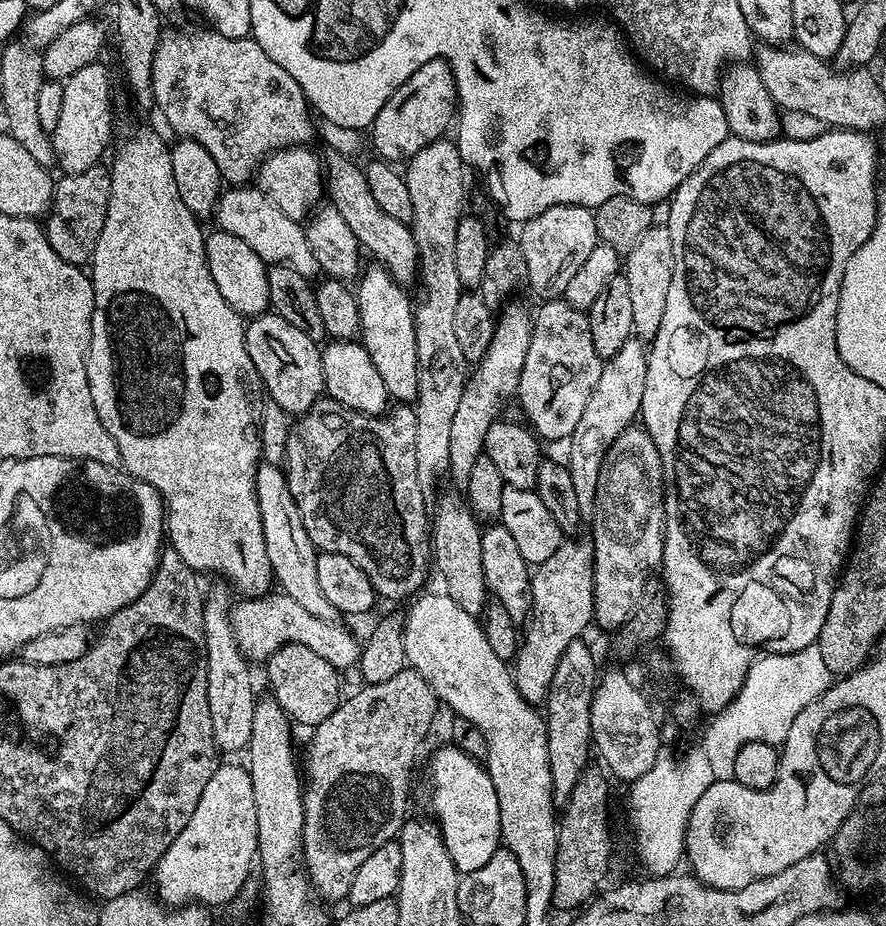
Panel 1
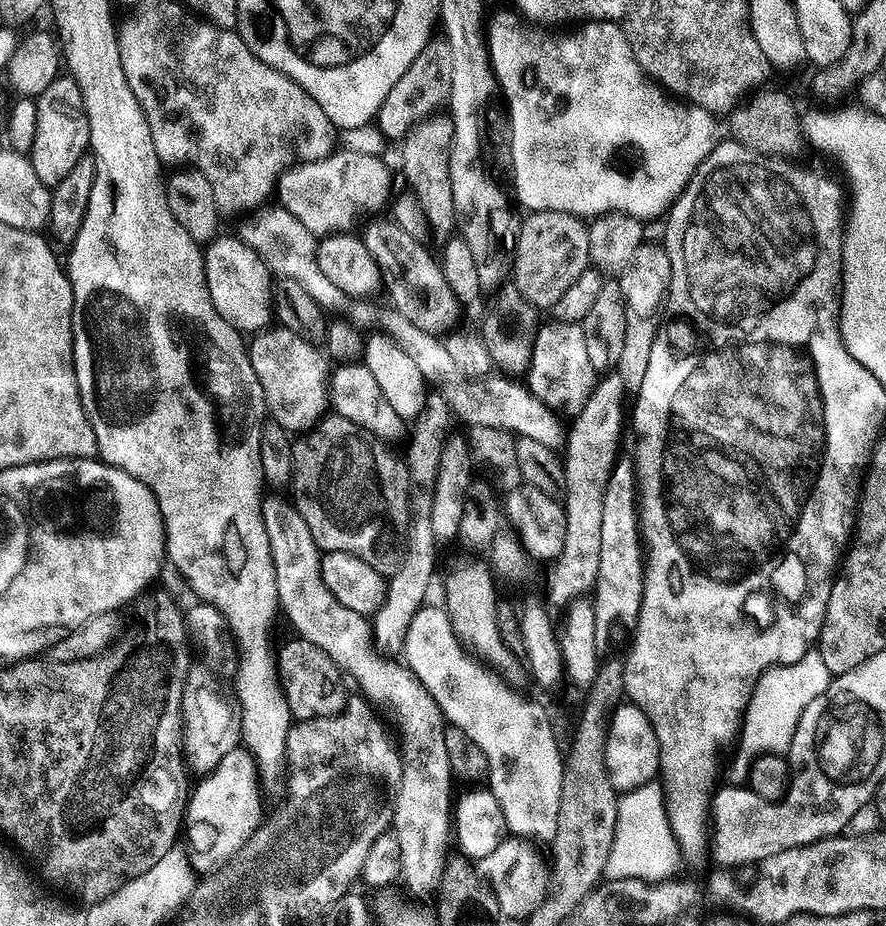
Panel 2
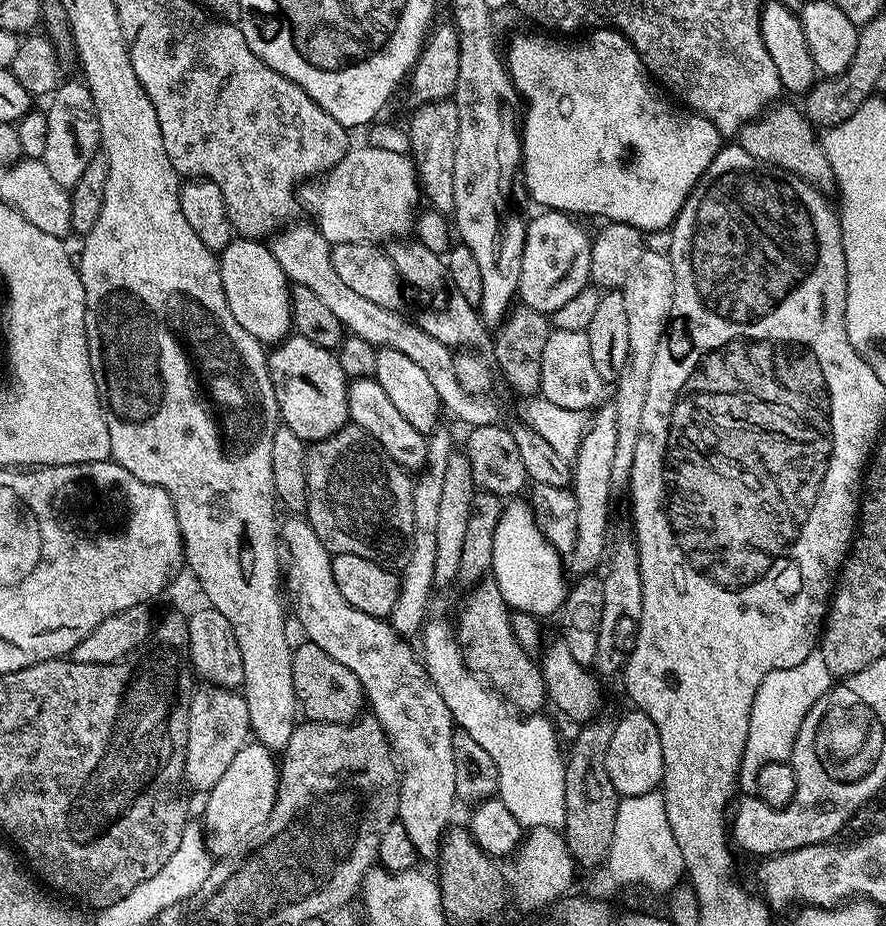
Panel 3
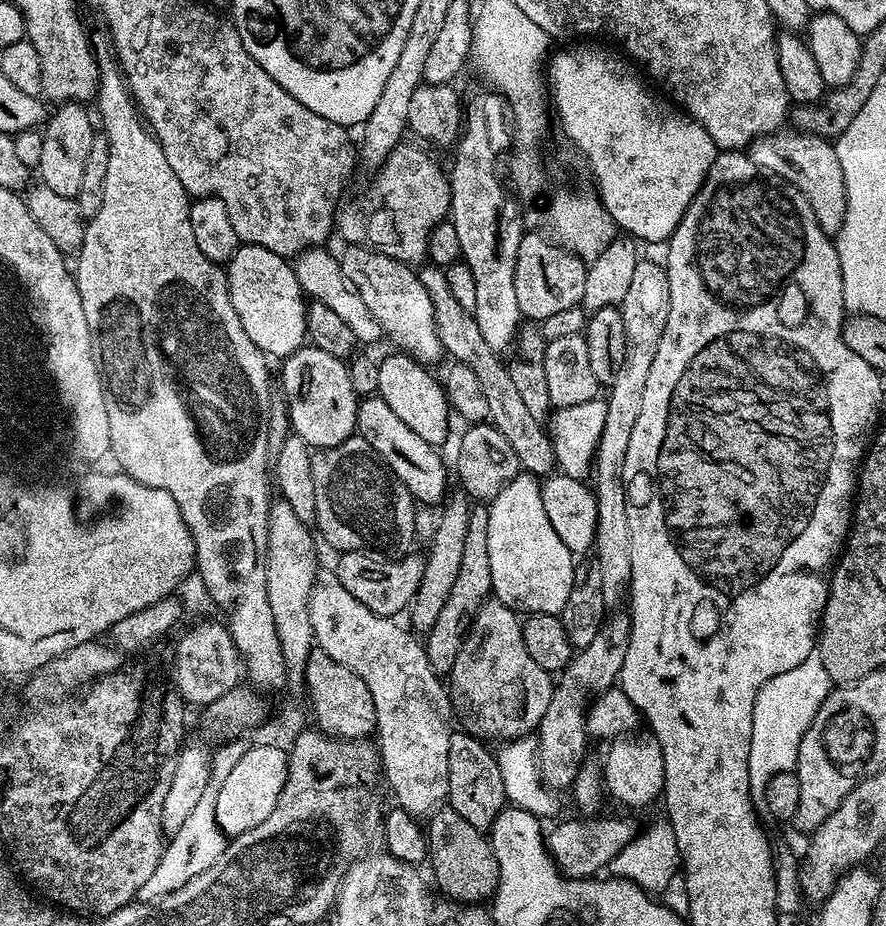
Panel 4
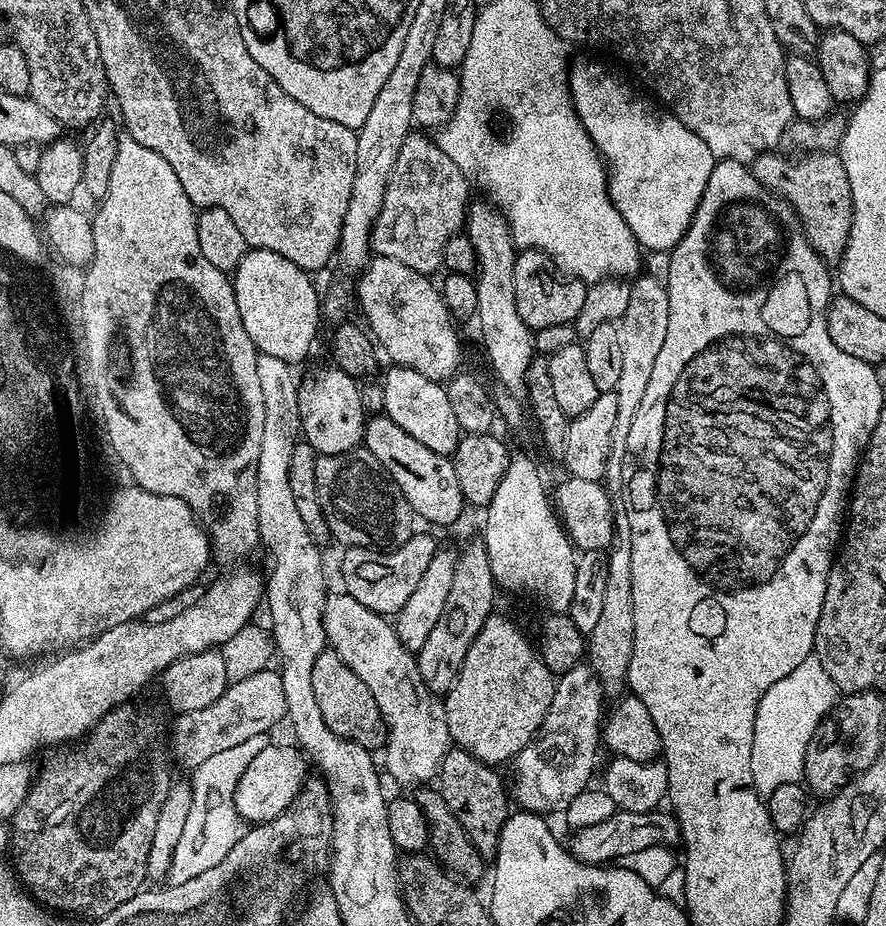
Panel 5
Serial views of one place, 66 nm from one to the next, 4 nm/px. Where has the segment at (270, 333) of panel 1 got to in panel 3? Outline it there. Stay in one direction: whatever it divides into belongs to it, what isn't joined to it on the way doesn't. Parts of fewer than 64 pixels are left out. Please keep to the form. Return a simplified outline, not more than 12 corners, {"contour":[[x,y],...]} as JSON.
{"contour":[[295,334],[268,356],[287,431],[324,440],[349,423],[335,351]]}

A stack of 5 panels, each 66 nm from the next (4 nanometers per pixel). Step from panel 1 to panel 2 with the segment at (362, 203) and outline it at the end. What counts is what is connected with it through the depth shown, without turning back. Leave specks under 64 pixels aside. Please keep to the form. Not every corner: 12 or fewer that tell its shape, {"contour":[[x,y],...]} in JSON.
{"contour":[[393,219],[363,242],[393,311],[439,335],[460,311],[437,257]]}

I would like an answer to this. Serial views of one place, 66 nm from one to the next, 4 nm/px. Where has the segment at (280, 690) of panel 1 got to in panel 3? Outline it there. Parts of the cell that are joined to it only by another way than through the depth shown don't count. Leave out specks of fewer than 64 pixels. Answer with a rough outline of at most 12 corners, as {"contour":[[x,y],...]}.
{"contour":[[295,645],[291,672],[305,721],[350,724],[364,687],[322,646]]}

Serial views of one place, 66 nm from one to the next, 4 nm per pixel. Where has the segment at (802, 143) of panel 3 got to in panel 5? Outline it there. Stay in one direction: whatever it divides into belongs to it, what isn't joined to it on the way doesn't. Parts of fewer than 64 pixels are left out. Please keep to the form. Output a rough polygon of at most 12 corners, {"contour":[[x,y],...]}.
{"contour":[[764,152],[750,167],[791,204],[826,262],[844,256],[854,218],[836,152],[784,164]]}

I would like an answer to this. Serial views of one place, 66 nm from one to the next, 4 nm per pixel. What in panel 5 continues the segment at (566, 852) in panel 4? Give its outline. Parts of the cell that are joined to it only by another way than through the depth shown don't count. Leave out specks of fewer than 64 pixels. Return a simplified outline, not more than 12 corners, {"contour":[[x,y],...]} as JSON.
{"contour":[[616,810],[583,825],[568,849],[603,865],[680,841],[669,811]]}

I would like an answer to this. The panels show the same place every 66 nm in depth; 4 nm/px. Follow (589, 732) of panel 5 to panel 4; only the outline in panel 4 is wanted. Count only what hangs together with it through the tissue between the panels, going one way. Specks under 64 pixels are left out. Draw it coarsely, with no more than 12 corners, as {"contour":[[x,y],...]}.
{"contour":[[627,611],[605,619],[553,687],[540,778],[571,789],[589,755],[586,705],[617,683]]}

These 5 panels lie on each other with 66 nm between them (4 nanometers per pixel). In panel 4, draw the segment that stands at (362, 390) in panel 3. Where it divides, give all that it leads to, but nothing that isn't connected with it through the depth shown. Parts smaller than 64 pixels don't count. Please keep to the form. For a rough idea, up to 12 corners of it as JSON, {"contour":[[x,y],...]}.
{"contour":[[379,394],[360,400],[356,431],[413,500],[436,506],[450,468]]}

